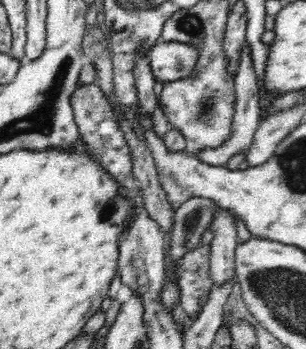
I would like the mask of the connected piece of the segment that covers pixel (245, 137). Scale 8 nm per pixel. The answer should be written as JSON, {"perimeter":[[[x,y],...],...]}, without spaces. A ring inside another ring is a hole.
{"perimeter":[[[247,41],[242,44],[240,58],[238,58],[238,70],[236,70],[234,77],[236,103],[234,107],[234,122],[232,122],[232,136],[230,136],[230,140],[228,140],[226,144],[220,146],[220,148],[216,148],[215,151],[201,150],[200,152],[193,153],[193,157],[200,161],[200,163],[220,167],[225,166],[229,158],[233,154],[236,154],[236,152],[244,150],[246,154],[253,134],[260,124],[259,114],[261,112],[261,107],[263,106],[263,104],[261,104],[260,81],[258,81],[259,77],[257,76],[254,67],[252,50]]]}

